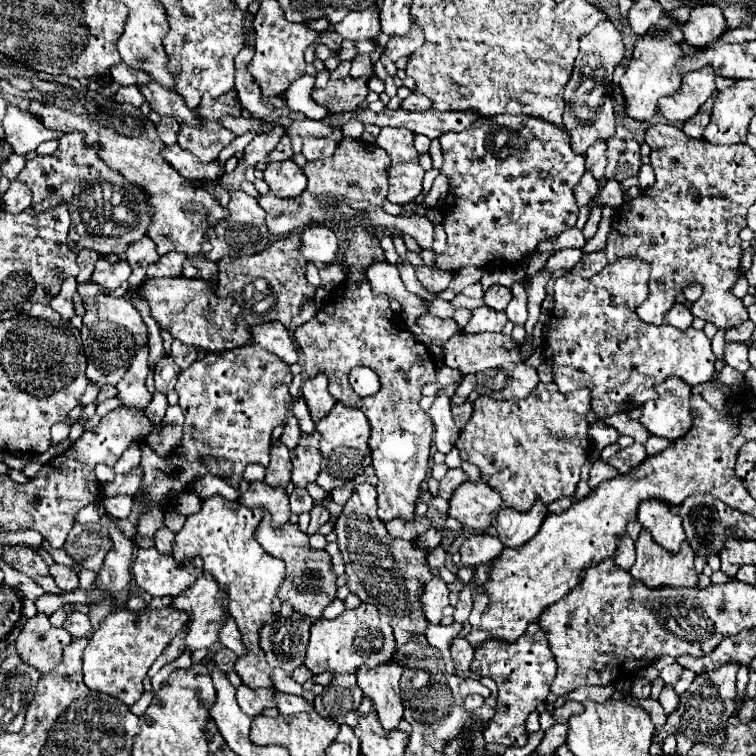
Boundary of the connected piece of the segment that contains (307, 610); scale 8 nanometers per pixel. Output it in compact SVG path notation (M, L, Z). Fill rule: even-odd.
M266 512L258 530L256 530L256 540L258 544L272 556L280 558L286 562L286 578L284 578L284 584L294 584L294 590L290 594L290 590L286 590L286 602L294 602L294 610L310 616L312 620L318 620L324 612L324 608L334 600L334 594L336 594L336 576L332 572L332 562L330 562L330 556L326 550L314 550L310 548L308 544L308 534L300 532L298 524L284 524L284 528L274 528L272 526L272 518L270 514ZM298 586L300 586L300 592L298 592ZM292 596L292 598L290 598ZM298 596L300 596L300 602L298 602Z

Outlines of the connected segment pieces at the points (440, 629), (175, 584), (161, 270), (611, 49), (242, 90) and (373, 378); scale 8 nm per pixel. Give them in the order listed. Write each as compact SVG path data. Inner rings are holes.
M431 626L429 631L427 629L425 633L428 643L439 649L449 674L454 674L454 663L450 654L450 641L458 635L455 629L457 630L456 627L452 626Z
M140 548L132 564L136 584L150 596L178 596L202 574L202 560L178 564L172 556L162 556L156 548Z
M176 251L164 254L158 264L152 264L148 268L148 278L160 278L160 276L182 276L182 264L186 260L186 254L178 254Z
M604 20L590 32L590 50L582 50L576 58L574 74L566 84L564 94L568 104L568 110L564 112L564 128L572 138L572 148L576 154L586 154L590 144L614 136L616 122L614 122L614 104L610 96L612 82L604 66L618 66L624 58L624 52L626 50L622 44L622 34L614 28L610 20Z
M250 32L250 40L244 44L244 48L236 56L236 76L234 76L234 88L238 92L238 98L242 106L256 118L262 118L272 112L272 106L262 104L262 94L258 84L252 80L248 72L248 62L254 56L254 32Z
M354 368L350 372L350 384L352 384L354 392L360 394L360 396L376 394L378 388L380 388L378 376L370 368Z

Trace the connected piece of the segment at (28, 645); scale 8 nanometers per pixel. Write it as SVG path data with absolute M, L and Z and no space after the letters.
M36 614L30 618L16 638L18 656L30 666L38 668L42 674L48 674L60 658L64 646L72 642L72 636L64 628L54 628L46 614Z

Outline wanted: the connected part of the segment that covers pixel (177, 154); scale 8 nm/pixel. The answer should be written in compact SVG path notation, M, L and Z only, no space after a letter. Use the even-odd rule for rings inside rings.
M178 144L166 146L162 150L162 156L166 156L170 166L176 168L176 172L182 172L182 176L186 176L188 180L206 178L206 180L214 182L218 178L218 166L220 166L218 160L214 160L210 164L202 164L194 154L190 154L188 150L180 148Z

